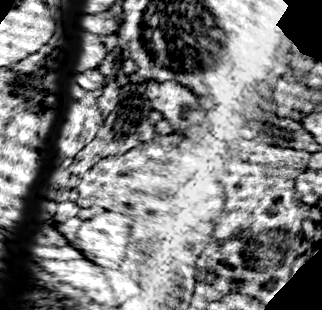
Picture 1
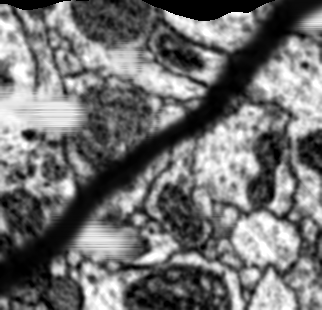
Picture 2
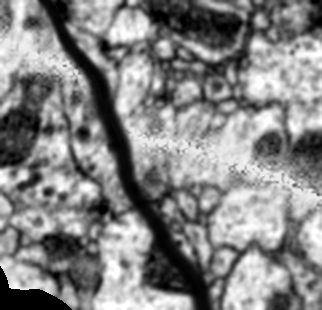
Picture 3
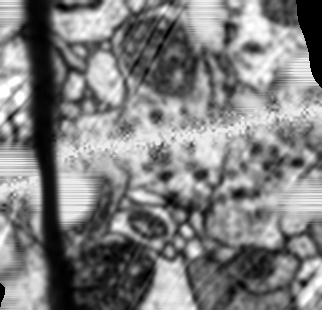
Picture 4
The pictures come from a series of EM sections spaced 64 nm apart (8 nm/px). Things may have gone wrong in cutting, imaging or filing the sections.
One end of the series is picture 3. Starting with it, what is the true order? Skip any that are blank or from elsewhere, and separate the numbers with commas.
3, 1, 2, 4

